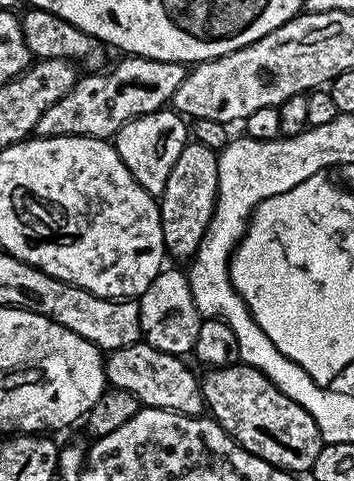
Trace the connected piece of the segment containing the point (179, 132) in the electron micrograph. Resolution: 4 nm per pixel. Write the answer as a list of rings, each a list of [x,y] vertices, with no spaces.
[[[171,109],[146,113],[126,125],[114,137],[116,152],[120,160],[130,169],[130,173],[153,197],[160,196],[166,189],[166,181],[170,178],[170,169],[174,169],[174,161],[178,161],[178,153],[190,142],[190,127],[185,116]]]

